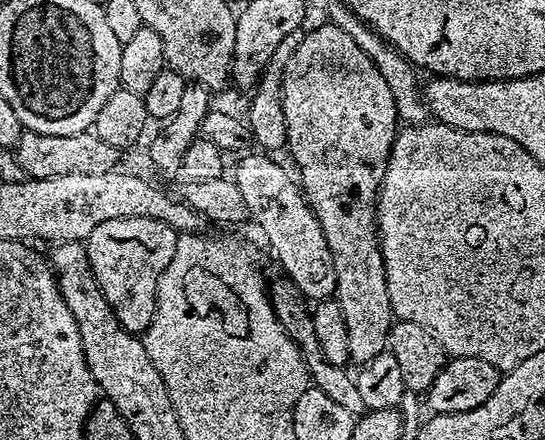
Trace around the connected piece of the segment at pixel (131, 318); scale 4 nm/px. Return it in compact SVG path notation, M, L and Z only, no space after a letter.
M114 217L114 221L102 221L102 225L96 226L94 233L88 235L86 246L92 272L106 301L110 301L110 309L114 309L118 321L126 330L143 333L154 321L158 283L162 273L166 273L166 265L174 261L177 238L174 228L154 217Z

